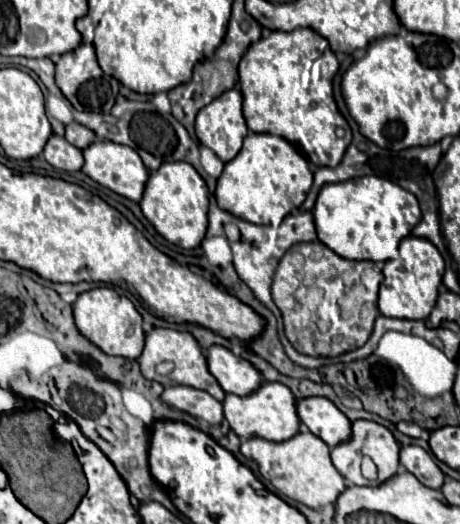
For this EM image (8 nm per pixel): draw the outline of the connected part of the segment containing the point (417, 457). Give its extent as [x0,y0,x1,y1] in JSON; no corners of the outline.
[400,446,444,488]

